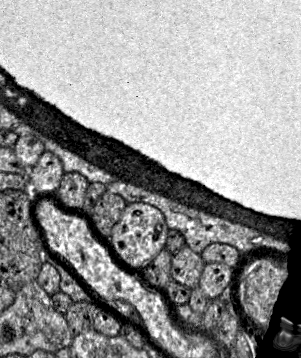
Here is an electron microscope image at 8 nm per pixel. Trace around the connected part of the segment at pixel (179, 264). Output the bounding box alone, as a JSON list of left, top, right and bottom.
[171,246,205,289]

